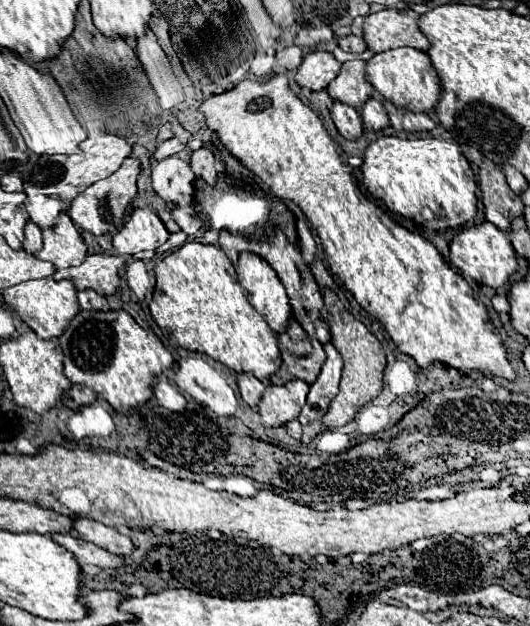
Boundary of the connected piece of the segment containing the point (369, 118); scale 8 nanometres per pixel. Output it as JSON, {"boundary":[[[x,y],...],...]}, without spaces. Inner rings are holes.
{"boundary":[[[373,97],[363,105],[361,119],[363,119],[363,127],[367,131],[381,131],[381,129],[389,127],[389,115],[387,115],[383,103]]]}

